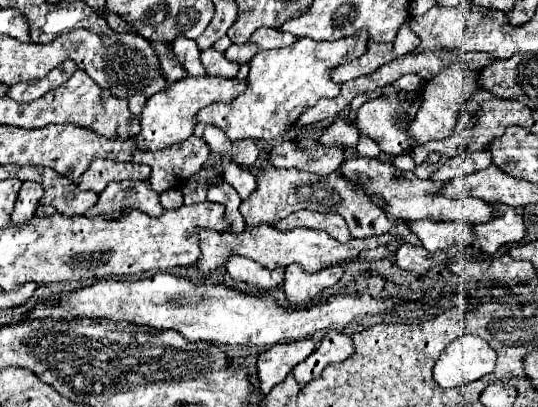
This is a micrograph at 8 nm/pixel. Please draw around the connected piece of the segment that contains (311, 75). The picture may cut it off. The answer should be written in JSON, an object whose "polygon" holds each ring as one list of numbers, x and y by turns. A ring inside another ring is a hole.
{"polygon":[[359,32,357,36,341,38,335,42,299,38,297,44,263,50,249,62,245,92,239,94,231,104,209,104,201,108,199,116,195,116,195,122,221,128,233,142,245,138,279,138,291,130,295,118,299,118,305,108,315,106,319,98,335,98,339,94,339,84,335,84,329,76,331,68,359,58,365,52,367,40,367,32]]}

